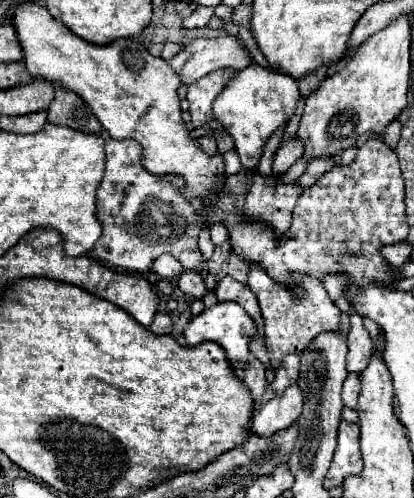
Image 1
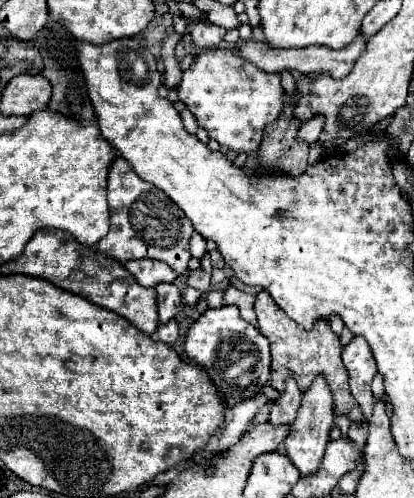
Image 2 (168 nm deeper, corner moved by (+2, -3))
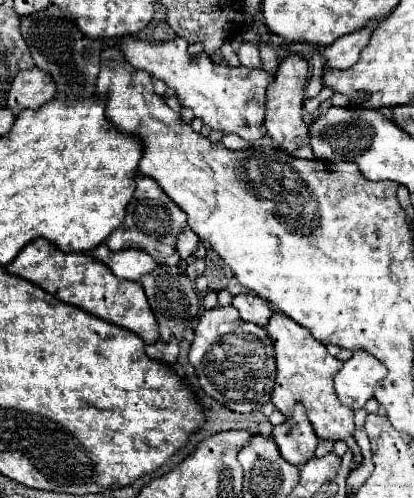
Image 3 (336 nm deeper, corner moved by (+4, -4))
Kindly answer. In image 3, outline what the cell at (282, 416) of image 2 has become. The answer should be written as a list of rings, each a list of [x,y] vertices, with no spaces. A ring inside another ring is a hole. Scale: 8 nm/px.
[[[300,403],[294,405],[294,413],[286,417],[284,423],[274,425],[272,439],[278,445],[282,457],[294,465],[306,463],[314,455],[314,449],[320,441],[306,417],[304,405]]]

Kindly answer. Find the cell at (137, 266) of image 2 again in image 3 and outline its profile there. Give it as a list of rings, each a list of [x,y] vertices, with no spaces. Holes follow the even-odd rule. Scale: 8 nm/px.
[[[102,243],[94,249],[92,255],[104,261],[116,277],[128,279],[128,281],[140,281],[144,275],[154,273],[158,269],[158,263],[152,261],[152,257],[148,257],[148,253],[144,253],[142,249],[128,249],[128,251],[112,253],[106,247],[106,243]]]

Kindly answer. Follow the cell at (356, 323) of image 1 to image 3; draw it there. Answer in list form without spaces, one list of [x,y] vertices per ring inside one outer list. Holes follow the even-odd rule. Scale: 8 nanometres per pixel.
[[[358,349],[348,361],[344,361],[342,369],[334,377],[338,399],[352,411],[362,409],[372,397],[376,381],[380,381],[384,373],[386,369],[380,365],[380,361],[376,361],[376,357],[364,349]]]

